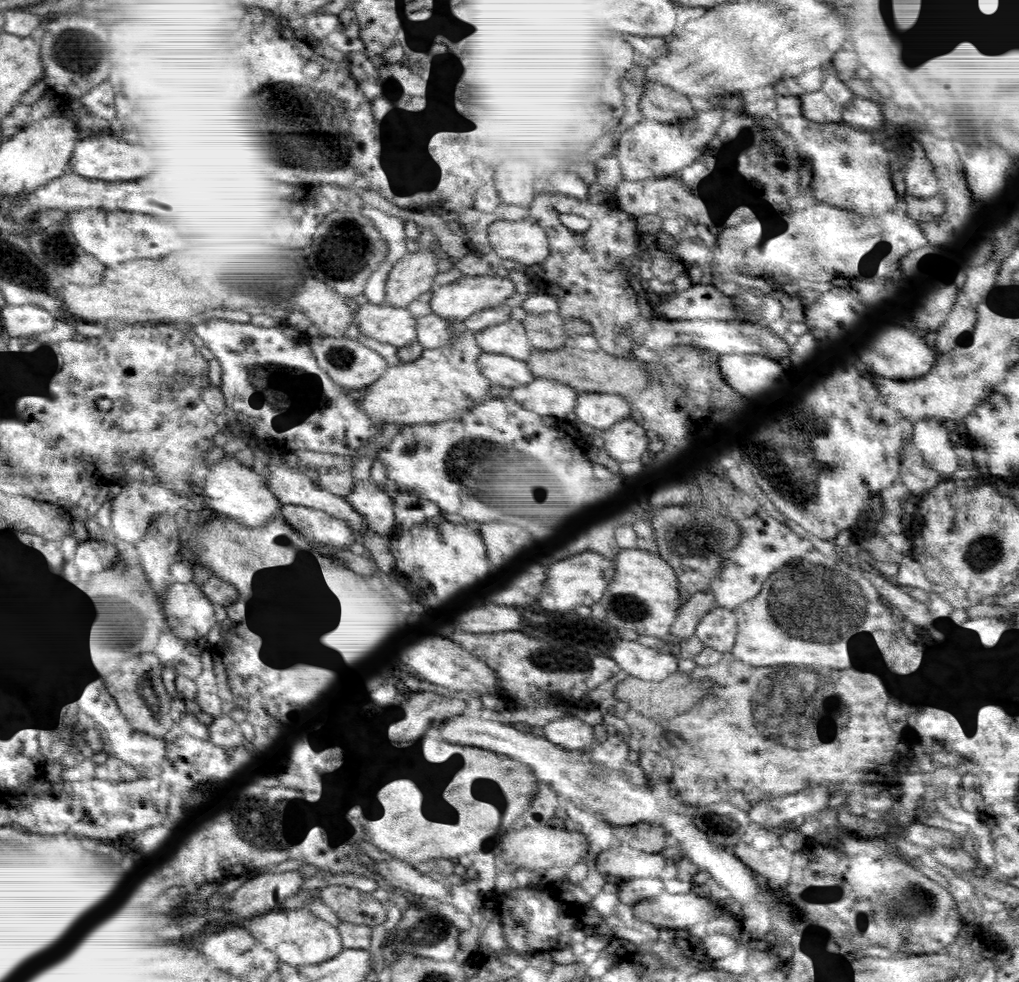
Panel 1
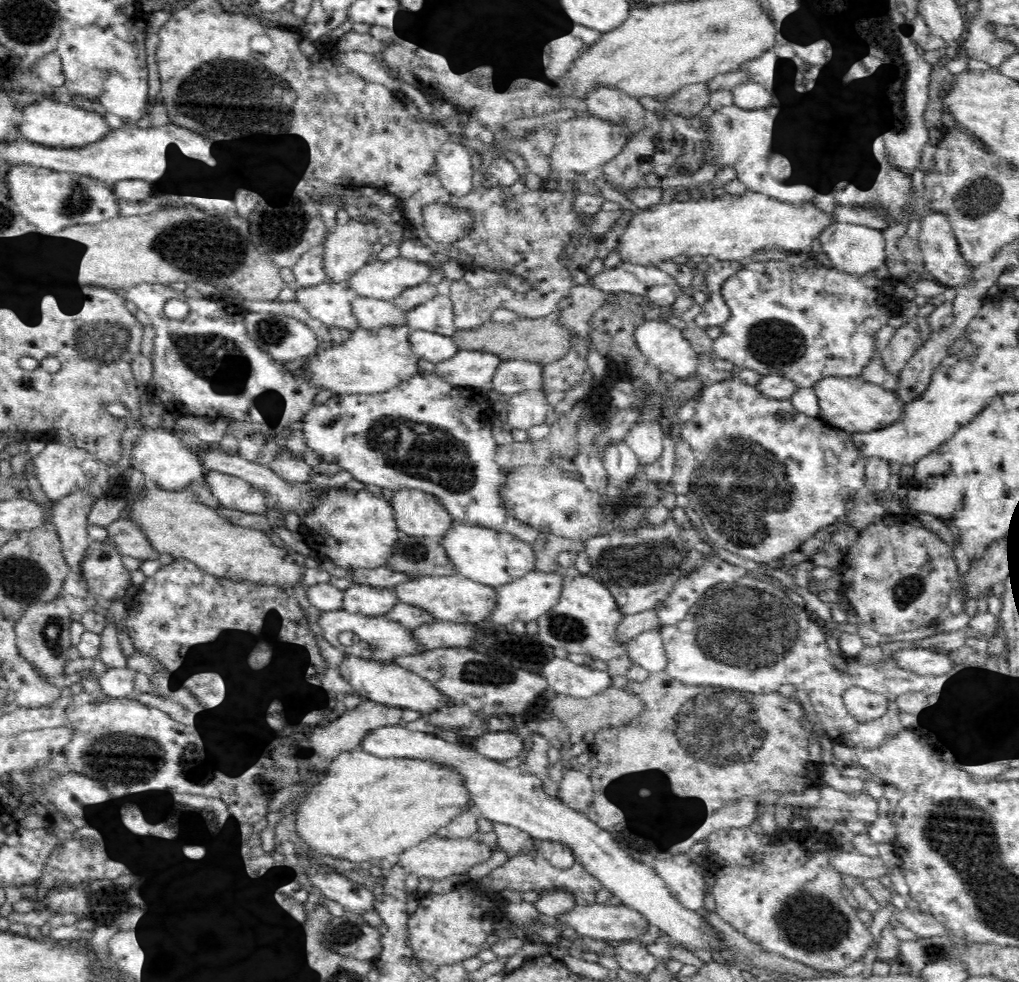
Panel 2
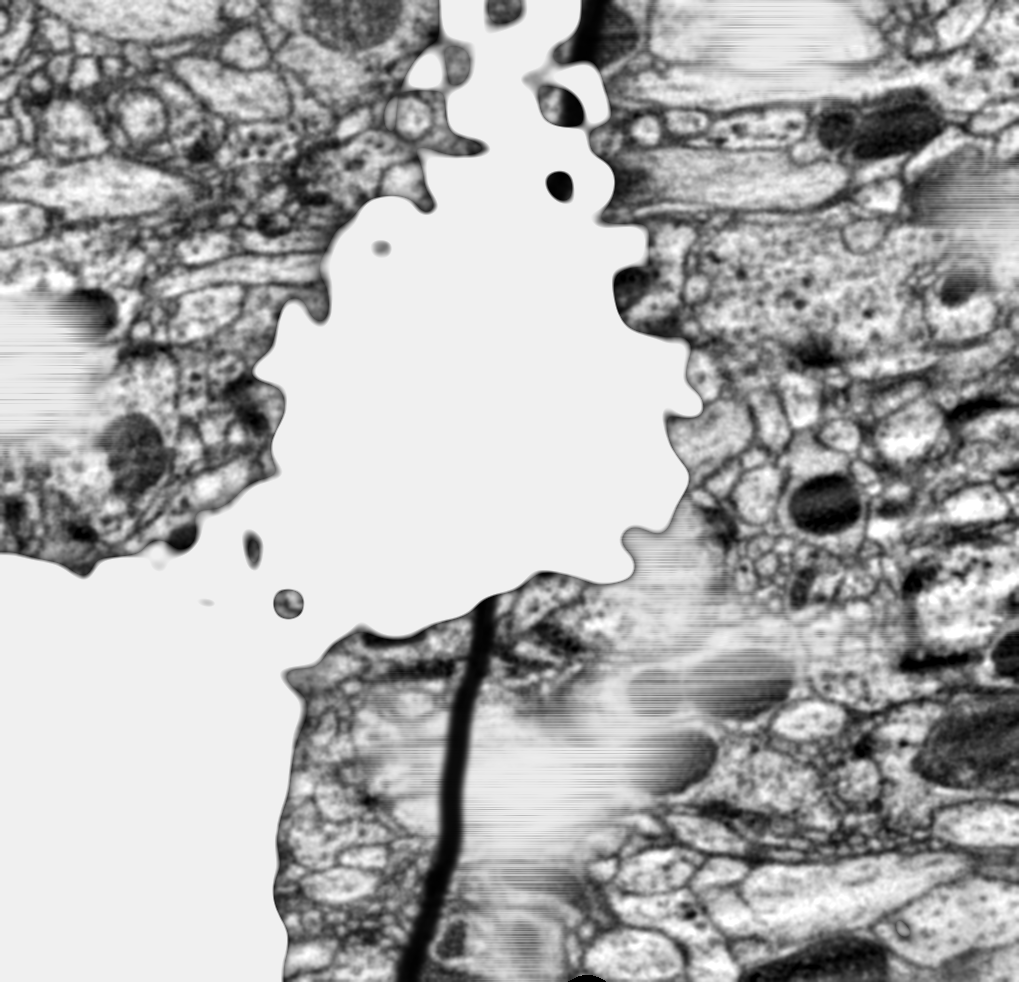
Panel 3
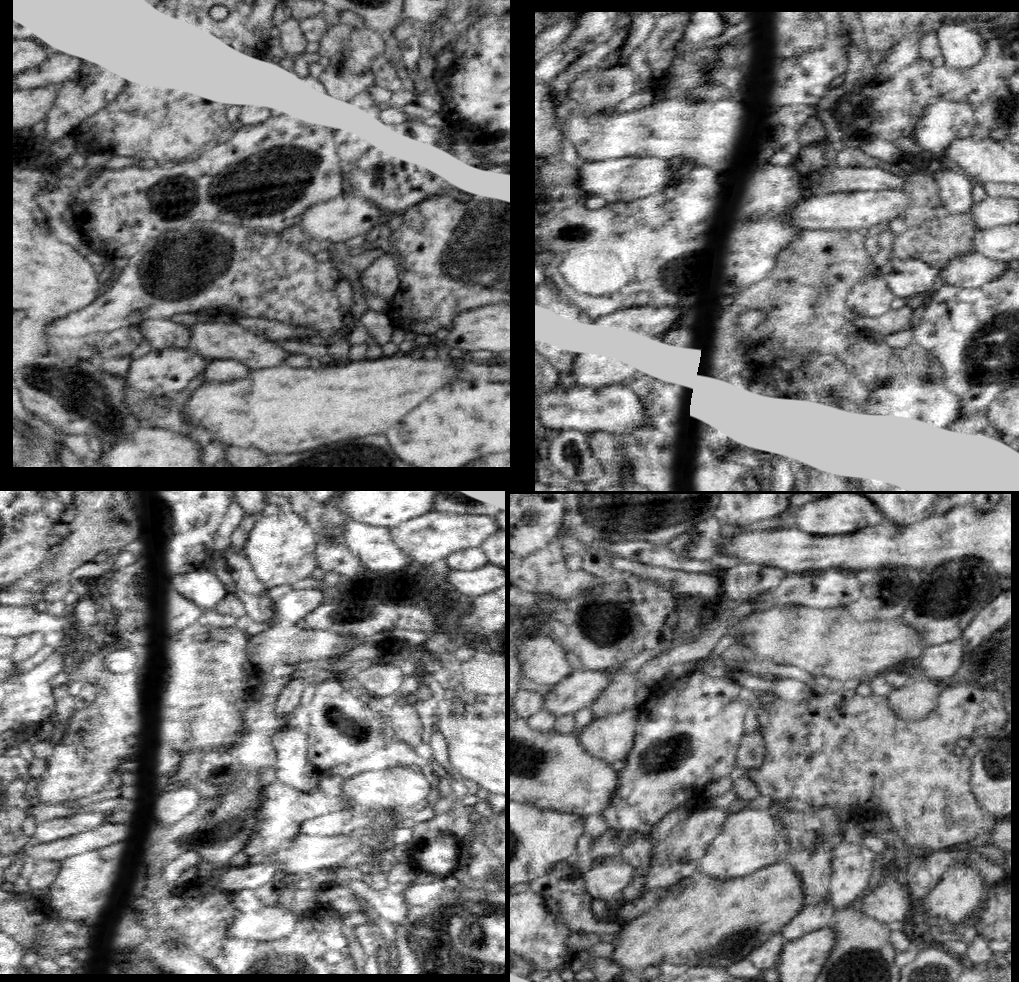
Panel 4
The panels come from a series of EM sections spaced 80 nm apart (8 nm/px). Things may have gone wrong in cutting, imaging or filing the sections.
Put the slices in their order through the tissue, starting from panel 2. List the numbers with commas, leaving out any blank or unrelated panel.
2, 1, 3, 4

